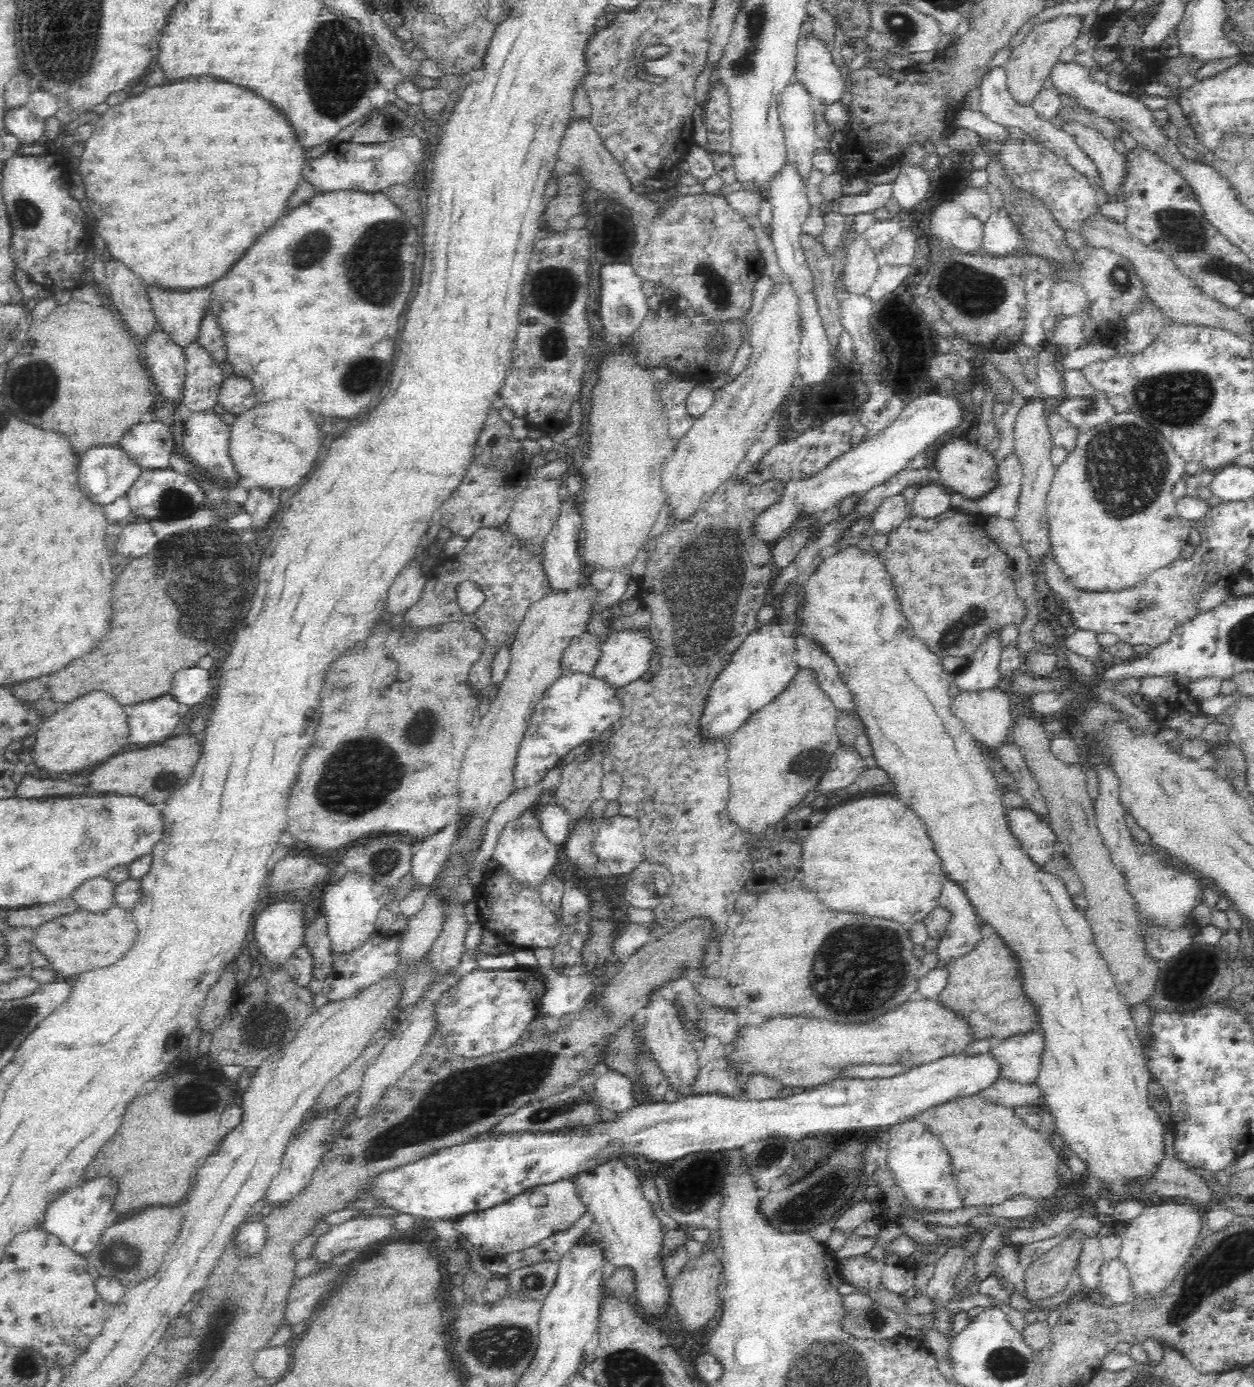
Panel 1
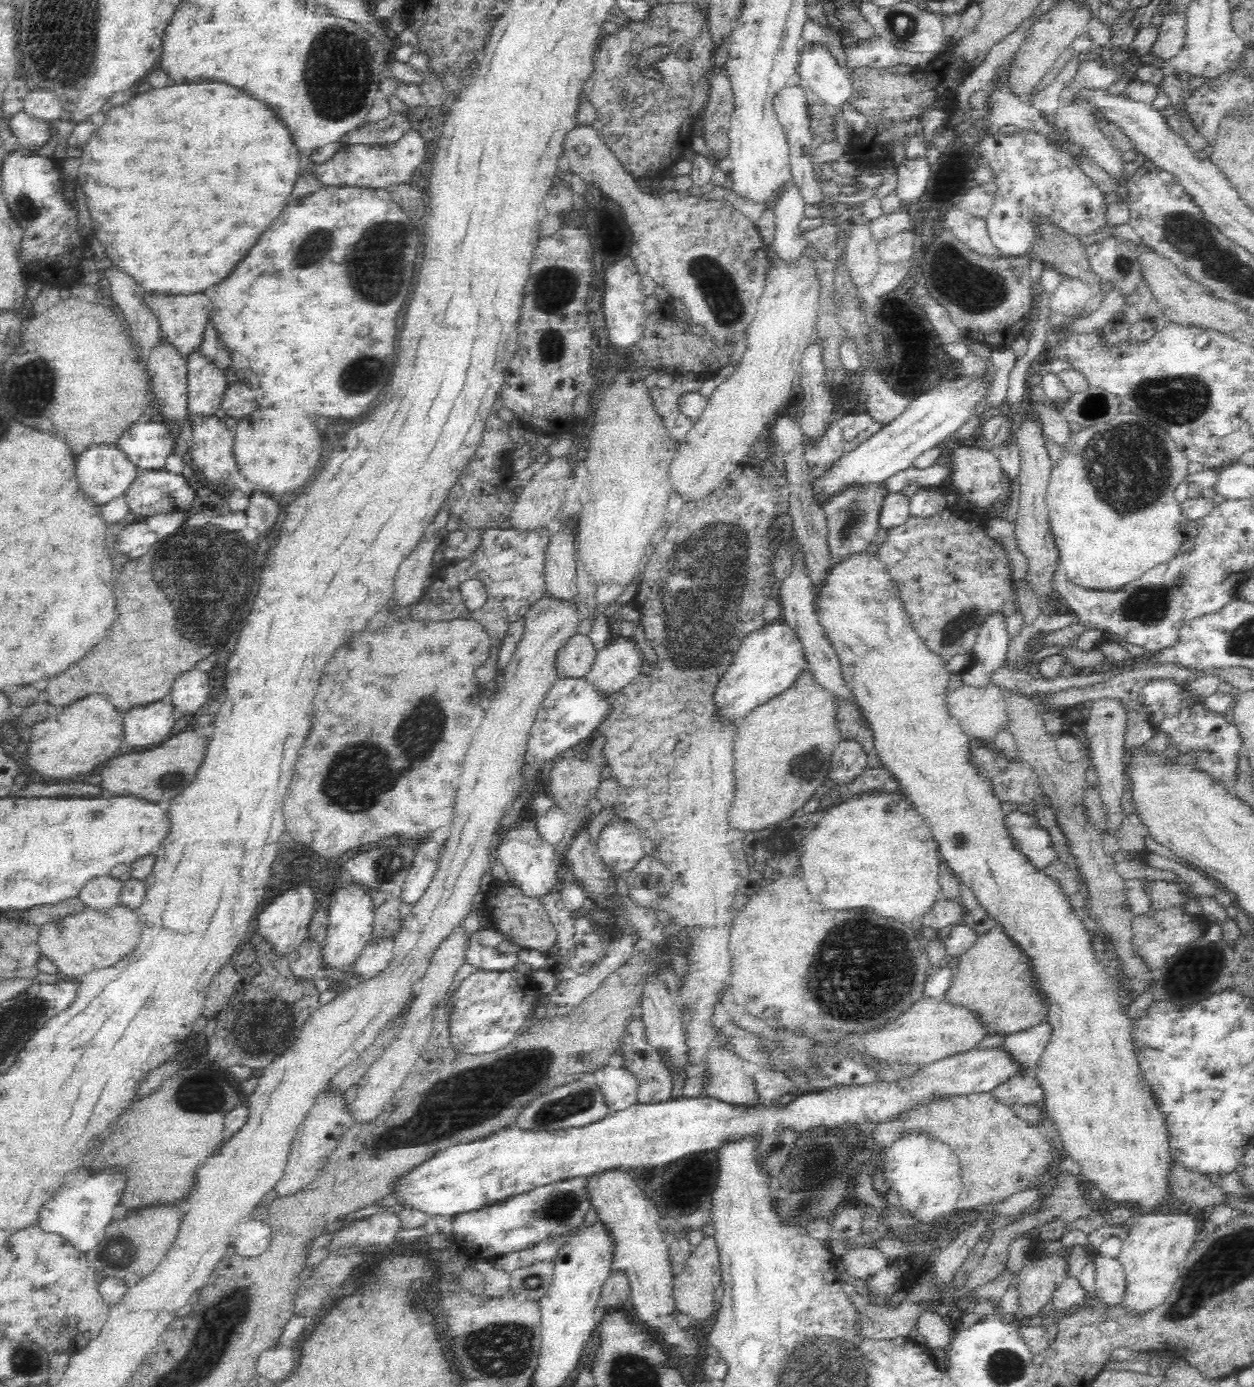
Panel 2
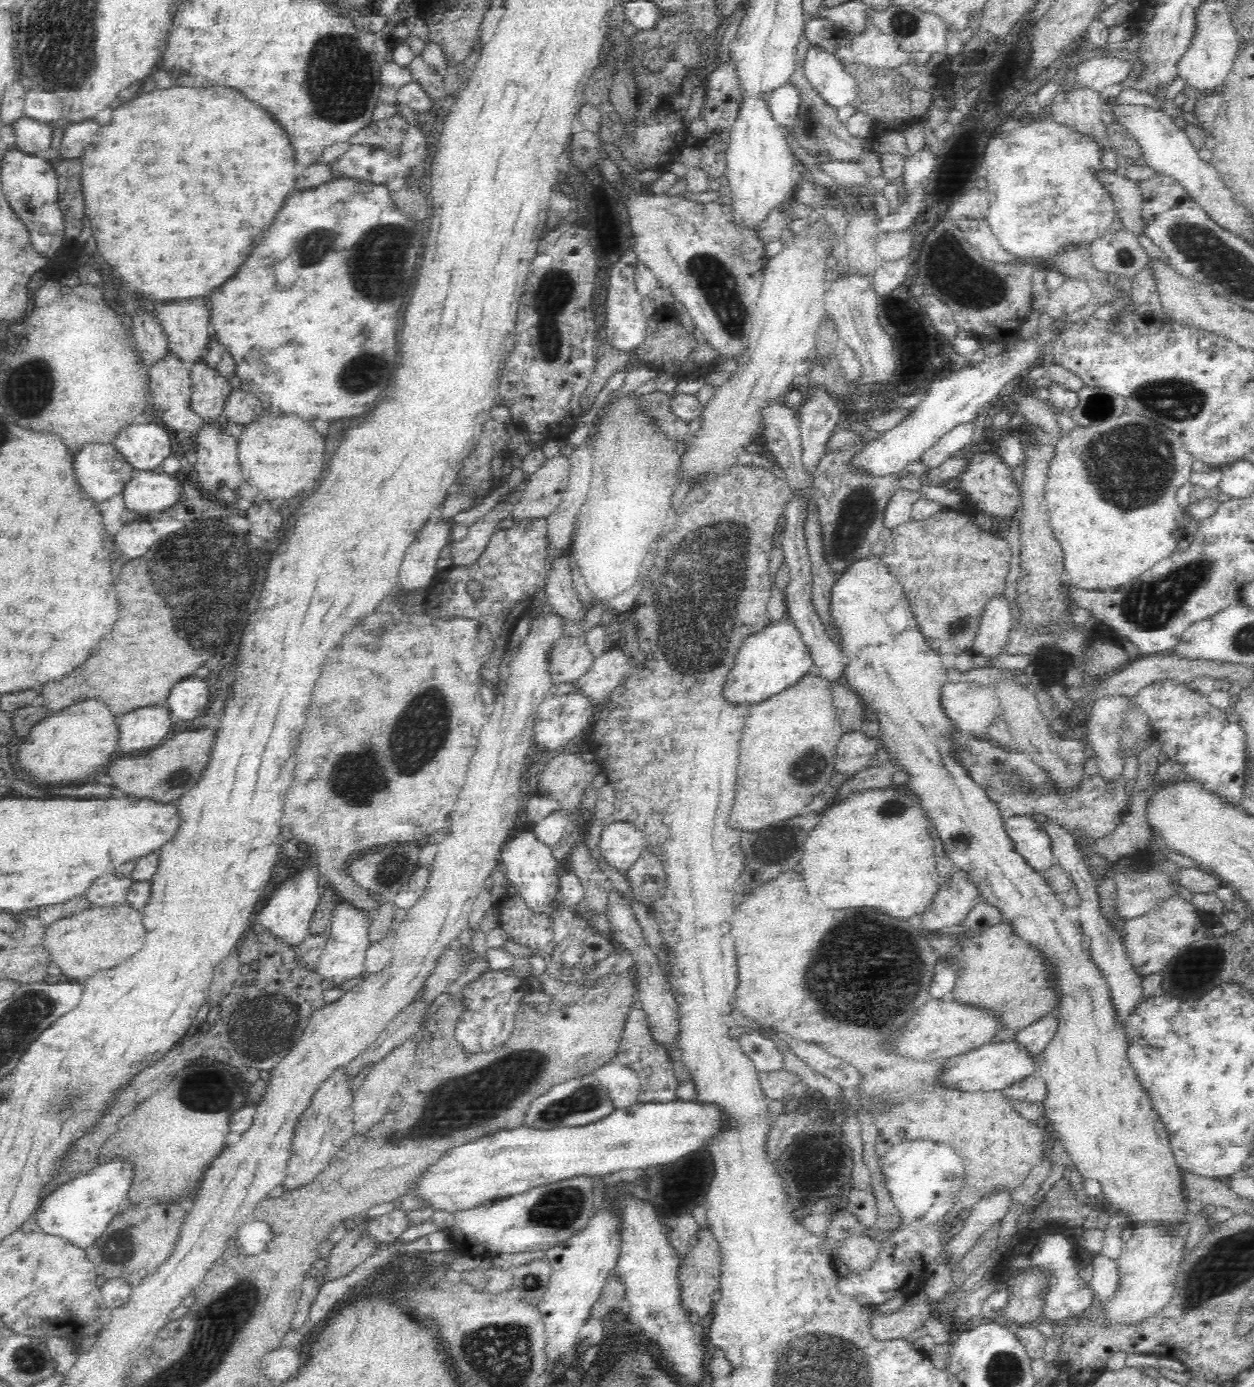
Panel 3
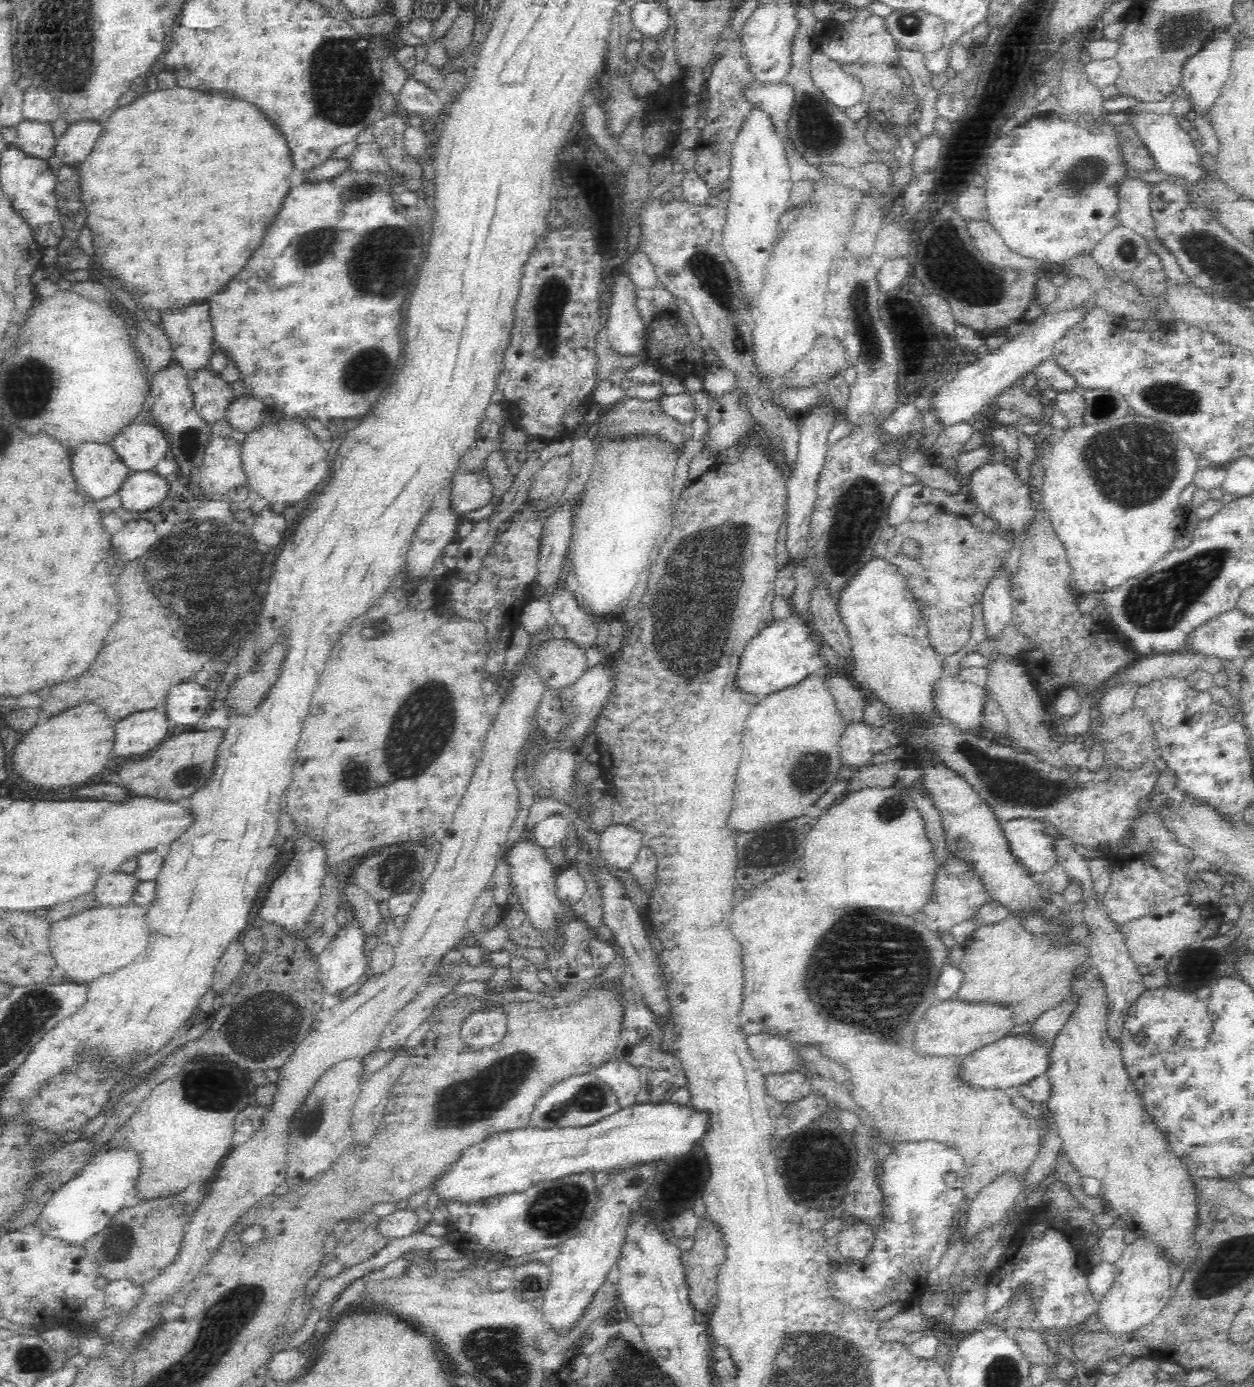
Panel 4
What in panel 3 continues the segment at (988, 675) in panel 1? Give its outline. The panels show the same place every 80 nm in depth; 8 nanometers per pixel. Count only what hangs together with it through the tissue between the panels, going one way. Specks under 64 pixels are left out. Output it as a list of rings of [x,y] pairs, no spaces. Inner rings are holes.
[[[994,593],[985,602],[972,653],[999,657],[1004,652],[1012,624],[1012,608],[1004,593]]]

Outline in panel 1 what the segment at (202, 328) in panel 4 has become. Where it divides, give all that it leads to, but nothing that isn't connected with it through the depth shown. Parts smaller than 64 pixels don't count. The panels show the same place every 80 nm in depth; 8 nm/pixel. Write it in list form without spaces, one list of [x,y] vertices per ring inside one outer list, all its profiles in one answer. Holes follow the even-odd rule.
[[[208,287],[194,292],[172,292],[163,288],[148,288],[157,324],[183,350],[197,342],[200,322],[212,310]]]

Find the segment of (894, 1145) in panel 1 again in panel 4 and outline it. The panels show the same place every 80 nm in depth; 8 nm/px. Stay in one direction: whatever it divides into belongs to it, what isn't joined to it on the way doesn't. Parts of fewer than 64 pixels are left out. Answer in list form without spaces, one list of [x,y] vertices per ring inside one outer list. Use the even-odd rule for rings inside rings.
[[[920,1142],[920,1144],[898,1143],[894,1154],[882,1165],[883,1208],[872,1224],[873,1246],[864,1258],[850,1259],[842,1257],[832,1264],[826,1288],[833,1300],[842,1304],[850,1312],[878,1312],[890,1302],[900,1302],[901,1310],[919,1299],[926,1292],[929,1275],[938,1267],[950,1244],[954,1222],[958,1215],[956,1208],[964,1196],[964,1160],[962,1156],[938,1142]]]

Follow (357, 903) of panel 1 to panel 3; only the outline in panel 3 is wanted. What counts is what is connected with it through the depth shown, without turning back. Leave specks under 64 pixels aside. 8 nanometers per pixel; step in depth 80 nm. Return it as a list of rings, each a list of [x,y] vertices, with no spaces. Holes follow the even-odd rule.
[[[341,901],[332,912],[334,918],[330,924],[330,936],[325,950],[317,960],[316,971],[323,982],[329,982],[331,986],[342,988],[356,983],[358,974],[366,971],[365,954],[370,946],[369,926],[370,920],[349,904]]]

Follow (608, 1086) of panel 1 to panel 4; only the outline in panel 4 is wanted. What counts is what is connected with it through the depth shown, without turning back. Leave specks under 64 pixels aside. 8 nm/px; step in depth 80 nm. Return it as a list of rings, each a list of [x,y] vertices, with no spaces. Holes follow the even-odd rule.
[[[613,1058],[600,1065],[595,1073],[612,1087],[618,1097],[620,1108],[628,1108],[636,1104],[636,1097],[641,1087],[640,1073],[626,1061]]]

